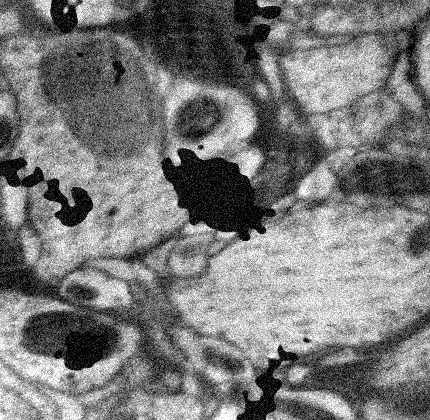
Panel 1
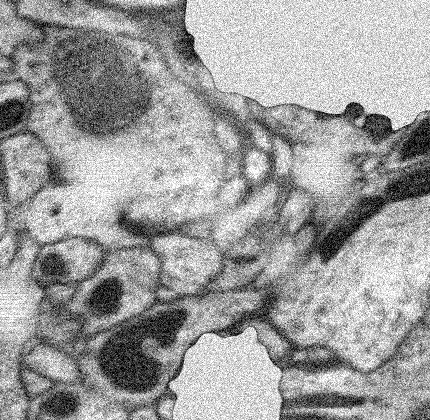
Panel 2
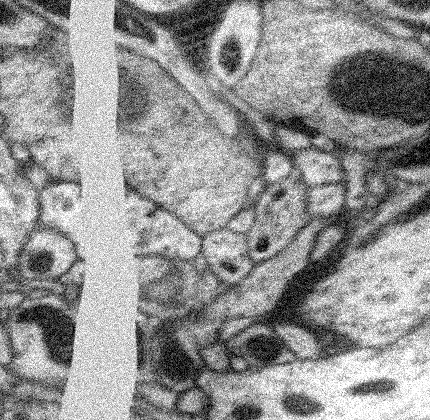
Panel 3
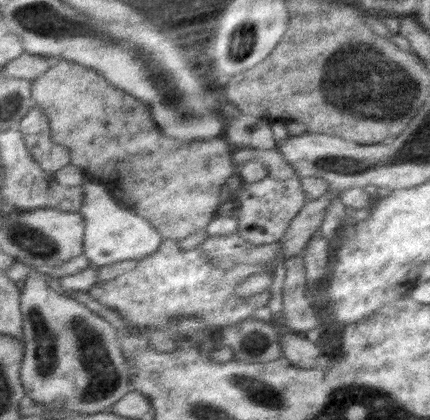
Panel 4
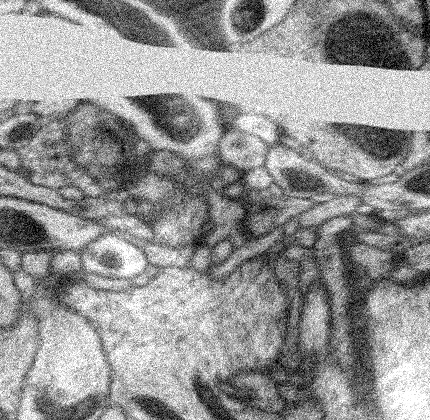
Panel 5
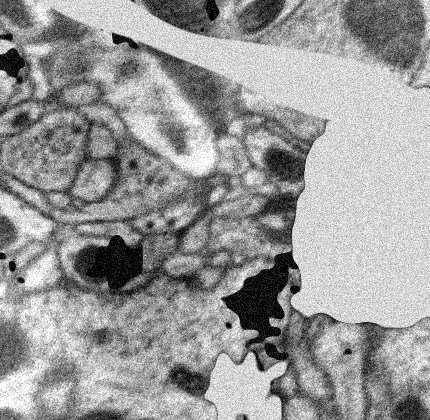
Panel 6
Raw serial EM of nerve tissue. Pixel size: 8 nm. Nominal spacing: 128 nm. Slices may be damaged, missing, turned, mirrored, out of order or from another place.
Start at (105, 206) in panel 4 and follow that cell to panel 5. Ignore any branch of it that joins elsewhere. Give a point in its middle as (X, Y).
(119, 257)

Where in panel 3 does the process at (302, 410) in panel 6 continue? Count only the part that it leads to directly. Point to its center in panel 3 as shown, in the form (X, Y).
(301, 341)

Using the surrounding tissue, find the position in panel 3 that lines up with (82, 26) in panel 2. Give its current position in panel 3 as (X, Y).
(54, 20)

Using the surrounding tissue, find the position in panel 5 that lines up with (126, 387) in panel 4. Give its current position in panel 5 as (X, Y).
(121, 396)

